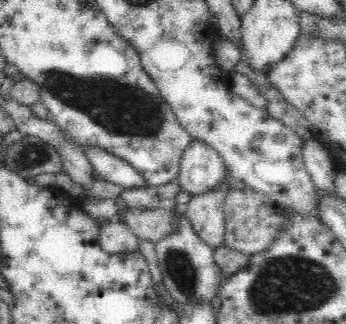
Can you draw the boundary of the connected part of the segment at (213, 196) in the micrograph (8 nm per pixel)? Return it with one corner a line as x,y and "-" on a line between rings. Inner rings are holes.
226,167
226,179
219,188
193,195
188,205
184,206
195,232
212,248
223,246
225,227
222,214
232,180
231,169

